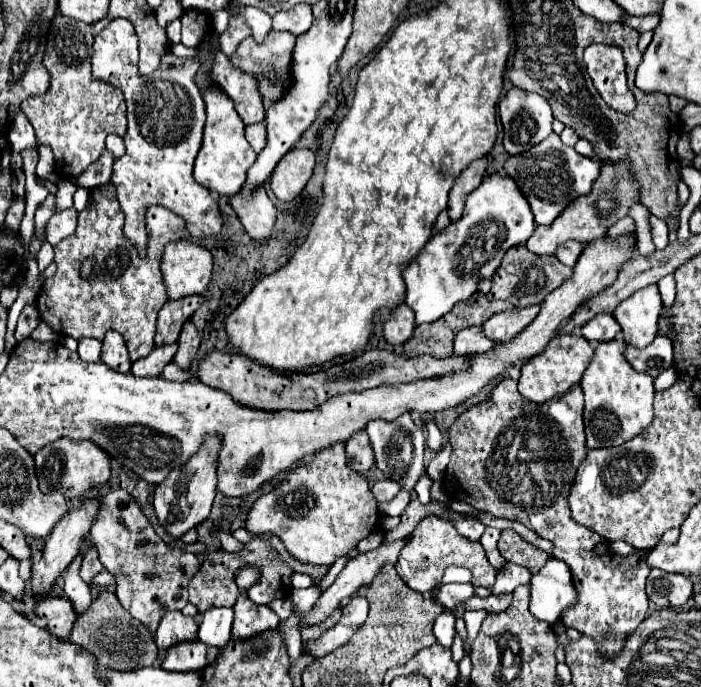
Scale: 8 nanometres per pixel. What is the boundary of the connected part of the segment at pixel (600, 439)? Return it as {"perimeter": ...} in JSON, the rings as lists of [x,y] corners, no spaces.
{"perimeter":[[[609,340],[595,348],[595,356],[585,370],[579,386],[585,396],[585,434],[587,448],[621,446],[643,432],[653,420],[653,378],[639,374],[623,358],[623,340]]]}

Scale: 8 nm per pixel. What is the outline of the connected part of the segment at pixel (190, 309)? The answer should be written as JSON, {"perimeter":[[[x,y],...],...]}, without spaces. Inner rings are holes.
{"perimeter":[[[185,296],[163,304],[157,318],[155,346],[177,342],[183,324],[193,316],[193,312],[201,306],[201,302],[203,302],[203,296]]]}

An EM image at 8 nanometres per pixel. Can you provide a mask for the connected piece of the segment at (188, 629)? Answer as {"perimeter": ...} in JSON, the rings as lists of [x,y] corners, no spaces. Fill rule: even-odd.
{"perimeter":[[[167,612],[155,630],[155,642],[159,650],[167,650],[179,642],[197,638],[197,622],[181,612]]]}

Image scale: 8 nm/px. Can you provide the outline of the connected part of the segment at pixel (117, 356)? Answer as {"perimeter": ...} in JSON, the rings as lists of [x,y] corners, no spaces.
{"perimeter":[[[111,330],[111,332],[107,332],[107,336],[103,338],[101,362],[107,364],[109,368],[113,368],[115,372],[129,372],[131,360],[129,360],[129,354],[127,354],[125,340],[123,340],[123,336],[121,336],[119,332]]]}

